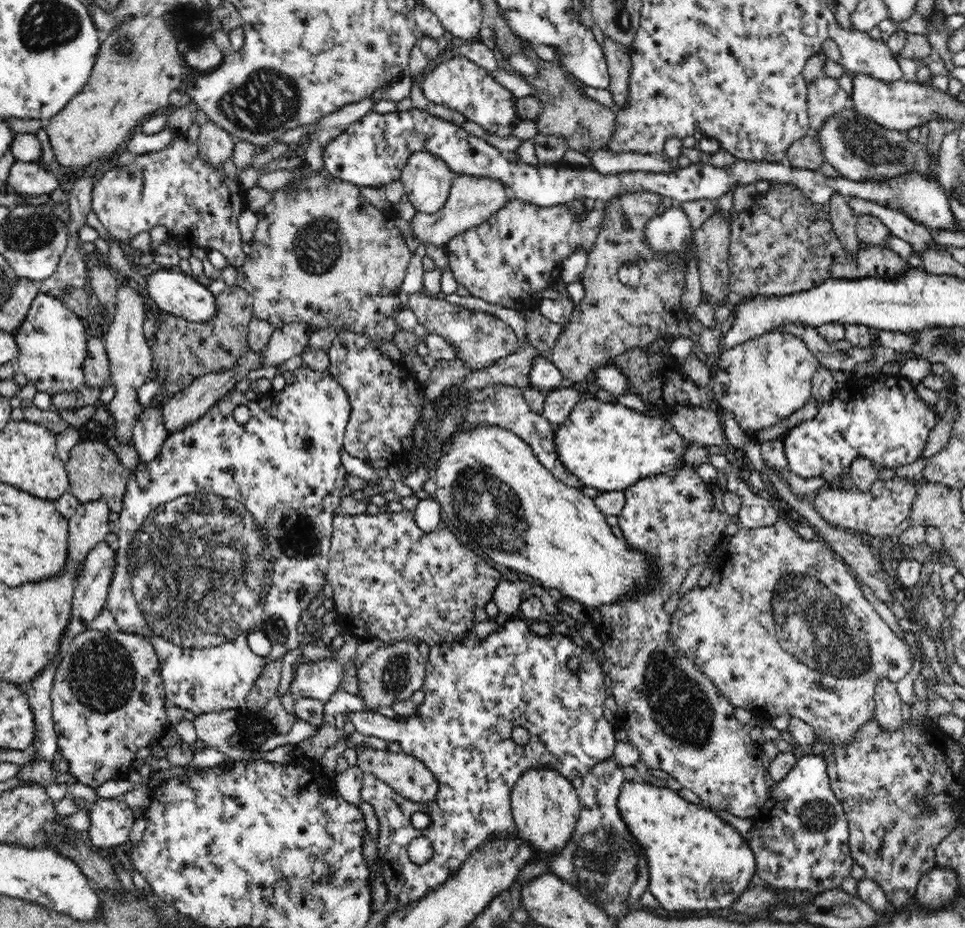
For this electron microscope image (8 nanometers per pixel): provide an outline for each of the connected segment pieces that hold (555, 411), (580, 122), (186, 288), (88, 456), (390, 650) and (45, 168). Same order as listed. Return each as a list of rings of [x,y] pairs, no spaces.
[[[571,387],[554,389],[546,392],[544,400],[543,415],[554,424],[564,424],[572,408],[577,406],[578,401],[583,400],[583,395],[578,390]]]
[[[551,66],[543,72],[542,80],[546,80],[548,90],[540,90],[542,112],[534,120],[538,132],[564,137],[568,148],[578,152],[604,149],[616,128],[616,111],[582,94],[579,84],[559,66]]]
[[[163,269],[150,274],[146,283],[144,294],[154,303],[154,308],[159,308],[162,312],[169,312],[190,322],[210,322],[216,316],[216,297],[203,279],[194,279],[183,273],[176,273],[173,269]]]
[[[84,435],[82,443],[70,449],[65,465],[69,474],[71,493],[80,503],[104,499],[108,503],[110,512],[121,512],[124,492],[131,471],[121,464],[120,457],[116,452],[108,448],[106,444],[95,443],[93,439],[87,439],[87,435]]]
[[[400,641],[383,645],[368,656],[357,673],[359,679],[358,696],[370,710],[376,707],[391,707],[396,701],[409,699],[412,693],[421,688],[425,679],[427,660],[422,657],[418,645],[410,641]]]
[[[45,126],[38,129],[36,137],[41,144],[42,156],[37,161],[15,161],[9,168],[7,186],[10,191],[38,196],[41,193],[51,193],[60,184],[49,166],[54,162],[52,146]]]

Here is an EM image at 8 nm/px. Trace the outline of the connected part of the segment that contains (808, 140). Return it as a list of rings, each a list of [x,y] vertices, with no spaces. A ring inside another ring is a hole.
[[[811,133],[799,138],[786,150],[786,157],[796,168],[818,170],[824,164],[824,153],[816,134]]]

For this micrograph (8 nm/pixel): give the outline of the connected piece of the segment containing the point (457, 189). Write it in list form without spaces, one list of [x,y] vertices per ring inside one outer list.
[[[457,174],[453,179],[448,200],[438,212],[434,214],[416,212],[410,221],[413,234],[426,245],[434,244],[434,246],[444,247],[453,236],[458,236],[488,220],[489,216],[499,211],[500,208],[504,208],[511,197],[510,188],[505,186],[500,179]]]

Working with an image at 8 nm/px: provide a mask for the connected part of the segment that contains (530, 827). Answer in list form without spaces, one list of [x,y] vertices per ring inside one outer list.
[[[529,769],[518,781],[511,792],[511,816],[514,822],[514,830],[524,842],[531,844],[537,856],[541,859],[530,861],[524,866],[524,870],[518,874],[518,878],[509,886],[510,896],[518,910],[522,909],[520,890],[524,882],[530,882],[551,873],[546,856],[556,856],[558,850],[562,850],[570,840],[576,822],[581,812],[581,803],[577,796],[577,789],[571,781],[558,775],[556,771],[546,769]]]

